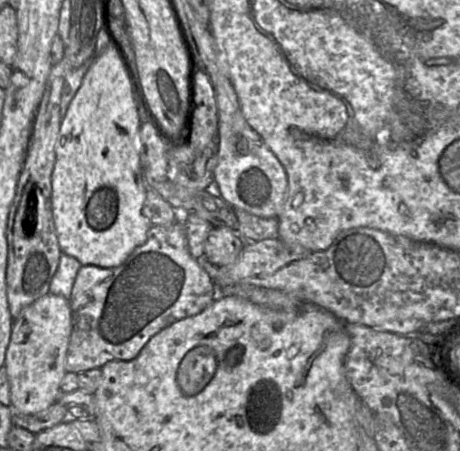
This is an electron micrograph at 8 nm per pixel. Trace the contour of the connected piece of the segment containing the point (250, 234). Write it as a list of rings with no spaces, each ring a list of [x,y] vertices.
[[[233,208],[233,210],[238,220],[236,232],[246,243],[278,237],[279,222],[277,218],[258,217],[238,208]]]

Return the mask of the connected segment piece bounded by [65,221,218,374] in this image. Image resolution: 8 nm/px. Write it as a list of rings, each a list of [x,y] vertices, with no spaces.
[[[184,223],[151,225],[145,243],[136,247],[121,265],[113,268],[81,265],[70,297],[72,332],[66,354],[66,372],[78,374],[101,368],[109,361],[134,359],[151,337],[178,320],[200,313],[217,296],[213,280],[189,253]]]

